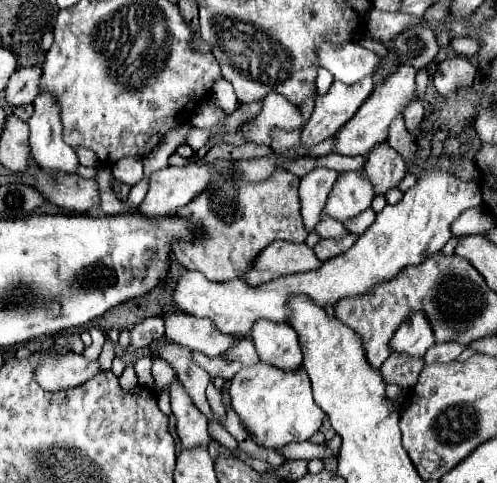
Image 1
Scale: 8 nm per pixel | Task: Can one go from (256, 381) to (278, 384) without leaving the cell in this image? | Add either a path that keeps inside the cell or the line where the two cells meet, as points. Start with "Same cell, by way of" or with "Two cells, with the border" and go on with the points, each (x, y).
Same cell, by way of (258, 387), (268, 395)

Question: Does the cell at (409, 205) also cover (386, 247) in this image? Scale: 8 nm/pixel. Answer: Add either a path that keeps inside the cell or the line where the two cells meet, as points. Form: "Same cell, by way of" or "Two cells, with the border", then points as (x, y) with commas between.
Same cell, by way of (402, 219), (388, 247)

